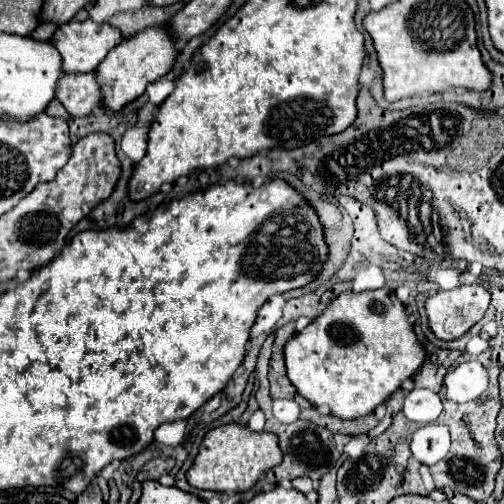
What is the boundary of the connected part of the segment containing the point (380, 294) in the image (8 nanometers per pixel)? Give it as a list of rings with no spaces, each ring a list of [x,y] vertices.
[[[387,287],[363,291],[363,293],[341,293],[331,305],[313,319],[303,331],[295,333],[285,343],[285,365],[287,377],[309,403],[321,407],[327,405],[331,415],[339,419],[357,419],[375,411],[375,407],[389,399],[405,379],[409,379],[425,361],[425,349],[413,333],[413,325],[405,313],[405,307]]]

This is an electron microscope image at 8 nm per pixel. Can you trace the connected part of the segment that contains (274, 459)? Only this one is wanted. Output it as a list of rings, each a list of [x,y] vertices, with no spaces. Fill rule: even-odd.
[[[229,423],[211,429],[201,445],[199,453],[193,461],[193,465],[187,469],[187,481],[189,485],[197,489],[209,489],[217,493],[237,493],[251,489],[259,475],[273,469],[281,463],[281,449],[277,443],[277,435],[273,433],[255,433],[245,425]]]

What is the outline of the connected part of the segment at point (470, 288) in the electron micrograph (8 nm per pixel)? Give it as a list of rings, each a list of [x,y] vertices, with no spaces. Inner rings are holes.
[[[459,285],[451,291],[437,291],[425,299],[425,311],[429,319],[429,329],[441,341],[453,341],[465,335],[487,311],[491,301],[491,293],[483,285]]]

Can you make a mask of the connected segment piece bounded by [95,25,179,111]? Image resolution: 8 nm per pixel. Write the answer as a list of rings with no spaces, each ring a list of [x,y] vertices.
[[[163,25],[149,27],[135,37],[123,39],[121,45],[111,49],[107,53],[105,61],[101,61],[101,65],[97,65],[97,69],[95,69],[103,107],[109,111],[119,111],[127,103],[135,101],[139,95],[143,95],[143,91],[149,83],[161,79],[163,75],[167,75],[171,71],[177,55],[179,53],[175,51],[175,41],[171,41],[171,35],[165,33]]]

